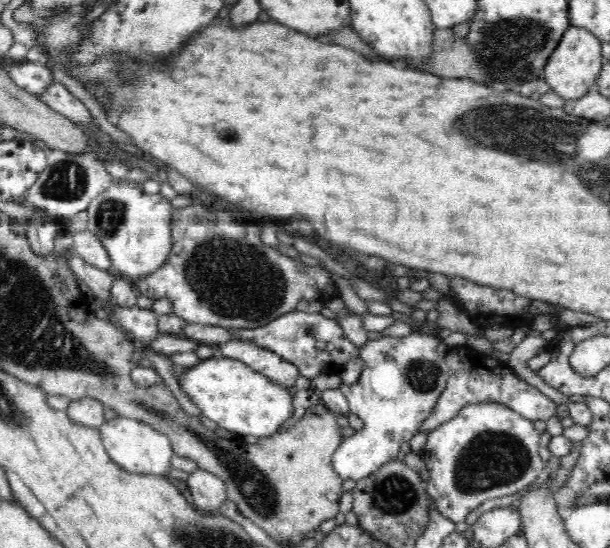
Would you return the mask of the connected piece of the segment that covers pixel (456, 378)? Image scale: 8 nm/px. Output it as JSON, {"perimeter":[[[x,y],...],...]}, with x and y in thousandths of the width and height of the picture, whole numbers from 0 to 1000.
{"perimeter":[[[767,630],[736,635],[726,655],[738,673],[736,692],[723,724],[716,728],[716,739],[687,777],[690,790],[710,786],[728,768],[736,768],[746,761],[748,754],[752,754],[759,741],[782,739],[782,735],[825,737],[874,770],[880,765],[895,770],[907,757],[913,759],[913,735],[890,721],[884,710],[851,690],[830,661],[811,657]]]}

